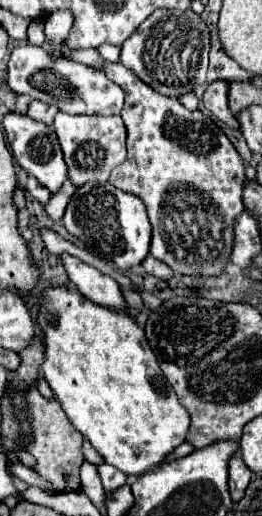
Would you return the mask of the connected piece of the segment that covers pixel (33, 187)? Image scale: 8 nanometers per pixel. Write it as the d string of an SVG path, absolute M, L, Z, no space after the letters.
M29 177L29 181L27 181L25 189L29 191L29 195L31 195L33 199L37 199L37 201L39 201L39 203L43 203L43 205L45 205L45 203L47 203L47 199L51 197L51 193L47 191L47 187L43 187L37 179L31 179L31 177Z

